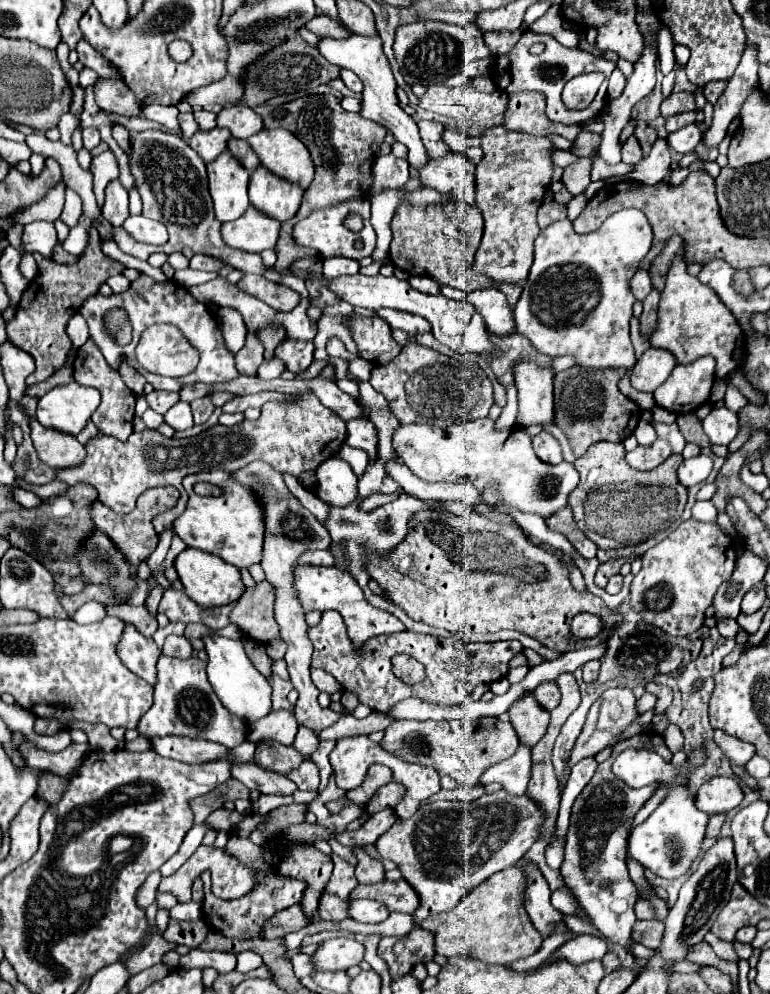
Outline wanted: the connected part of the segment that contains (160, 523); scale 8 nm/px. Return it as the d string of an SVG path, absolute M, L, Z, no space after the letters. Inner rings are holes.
M181 492L181 498L179 498L177 506L175 506L173 510L169 510L169 512L165 512L165 514L161 514L161 516L157 516L157 518L155 518L157 532L161 534L163 530L169 530L169 528L173 528L173 520L175 520L177 516L181 516L181 514L183 514L185 506L187 506L187 492Z

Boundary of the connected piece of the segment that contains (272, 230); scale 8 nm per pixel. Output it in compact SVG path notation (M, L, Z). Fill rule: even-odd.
M249 206L241 218L233 222L225 222L221 228L221 234L227 246L243 252L259 254L263 250L275 248L279 228L281 228L279 220L269 218L263 212Z

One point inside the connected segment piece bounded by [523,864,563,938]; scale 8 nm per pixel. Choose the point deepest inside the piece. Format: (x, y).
(543, 915)

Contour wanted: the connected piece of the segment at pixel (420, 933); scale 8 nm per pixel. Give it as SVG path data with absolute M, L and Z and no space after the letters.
M413 928L405 936L385 936L379 942L379 956L389 964L393 978L407 976L415 964L433 960L433 934L423 928Z

